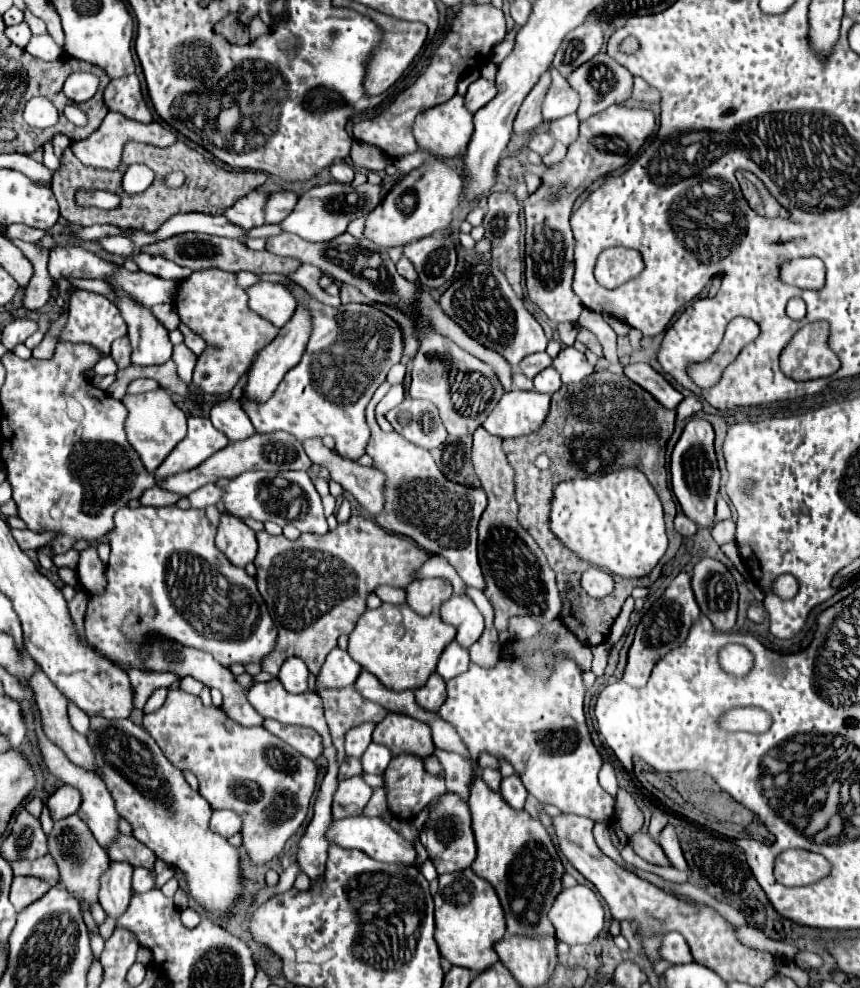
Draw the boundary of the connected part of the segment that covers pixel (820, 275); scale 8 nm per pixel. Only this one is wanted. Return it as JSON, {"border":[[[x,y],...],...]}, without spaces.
{"border":[[[817,257],[791,259],[779,267],[779,279],[801,289],[821,289],[825,285],[825,267]]]}

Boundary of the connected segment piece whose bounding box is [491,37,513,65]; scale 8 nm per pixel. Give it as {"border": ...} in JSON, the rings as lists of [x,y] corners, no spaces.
{"border":[[[507,37],[507,39],[505,39],[501,45],[497,45],[497,49],[493,51],[493,57],[491,57],[493,63],[499,65],[499,63],[501,63],[509,53],[511,53],[511,49],[513,49],[513,39]]]}

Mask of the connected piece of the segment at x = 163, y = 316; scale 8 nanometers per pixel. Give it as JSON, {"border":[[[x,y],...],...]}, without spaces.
{"border":[[[173,303],[155,305],[151,308],[151,311],[153,315],[169,329],[169,331],[177,329],[179,323],[181,323],[181,321],[179,321],[179,315],[177,315],[177,309],[175,309]]]}

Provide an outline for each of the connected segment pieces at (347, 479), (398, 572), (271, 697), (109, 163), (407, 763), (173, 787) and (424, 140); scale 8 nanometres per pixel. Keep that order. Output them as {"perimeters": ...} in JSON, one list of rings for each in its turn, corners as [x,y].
{"perimeters":[[[[319,437],[305,439],[303,447],[305,447],[307,457],[317,465],[327,467],[331,473],[331,479],[343,485],[343,489],[349,491],[371,517],[383,511],[385,475],[379,469],[363,467],[359,463],[339,457],[337,453],[327,449]]],[[[351,515],[345,523],[339,523],[325,535],[301,533],[295,541],[289,541],[283,535],[273,537],[267,531],[257,531],[257,543],[257,587],[279,629],[277,649],[269,653],[269,657],[265,657],[261,667],[275,677],[287,657],[303,659],[309,671],[317,675],[327,653],[337,647],[337,637],[341,637],[343,633],[351,633],[357,619],[365,613],[367,597],[381,585],[407,587],[413,581],[413,571],[421,567],[423,561],[427,561],[427,555],[423,553],[423,549],[419,549],[419,545],[415,545],[413,539],[387,533],[363,515]]],[[[271,679],[267,683],[257,683],[249,689],[249,703],[253,703],[253,707],[263,717],[315,729],[321,735],[323,745],[331,745],[329,727],[323,717],[321,697],[317,693],[305,691],[301,695],[291,695],[285,691],[279,679]]],[[[107,113],[101,127],[97,131],[93,131],[87,139],[71,143],[71,149],[73,149],[75,157],[79,161],[83,161],[85,165],[103,167],[103,169],[117,169],[117,165],[121,161],[123,145],[127,141],[141,141],[141,143],[149,143],[149,145],[157,145],[157,147],[167,147],[167,145],[173,145],[177,141],[177,133],[159,121],[153,121],[147,125],[147,123],[127,119],[125,115],[119,115],[119,113]]],[[[407,753],[391,759],[391,763],[383,773],[383,783],[387,793],[387,807],[391,815],[399,821],[413,819],[429,801],[445,793],[445,781],[439,777],[429,777],[429,773],[425,773],[423,769],[423,759],[417,759],[415,755],[407,755]]],[[[101,715],[89,717],[89,733],[87,741],[91,745],[91,751],[95,755],[95,767],[101,773],[101,779],[105,781],[117,813],[125,817],[133,829],[133,837],[139,839],[143,845],[147,845],[157,859],[163,859],[167,865],[177,867],[187,875],[189,883],[189,895],[203,905],[215,919],[221,921],[221,913],[229,911],[233,903],[237,901],[241,893],[241,873],[239,873],[239,853],[235,847],[227,843],[225,837],[217,837],[217,833],[209,831],[209,817],[211,807],[207,801],[189,787],[183,773],[171,765],[161,749],[155,745],[155,741],[149,737],[149,733],[133,723],[131,719],[105,719]]],[[[455,95],[451,97],[447,103],[437,105],[421,115],[417,115],[415,123],[413,123],[413,135],[417,139],[419,149],[431,153],[433,157],[439,159],[455,159],[461,157],[471,141],[473,135],[473,115],[465,109],[463,105],[463,97]]]]}

